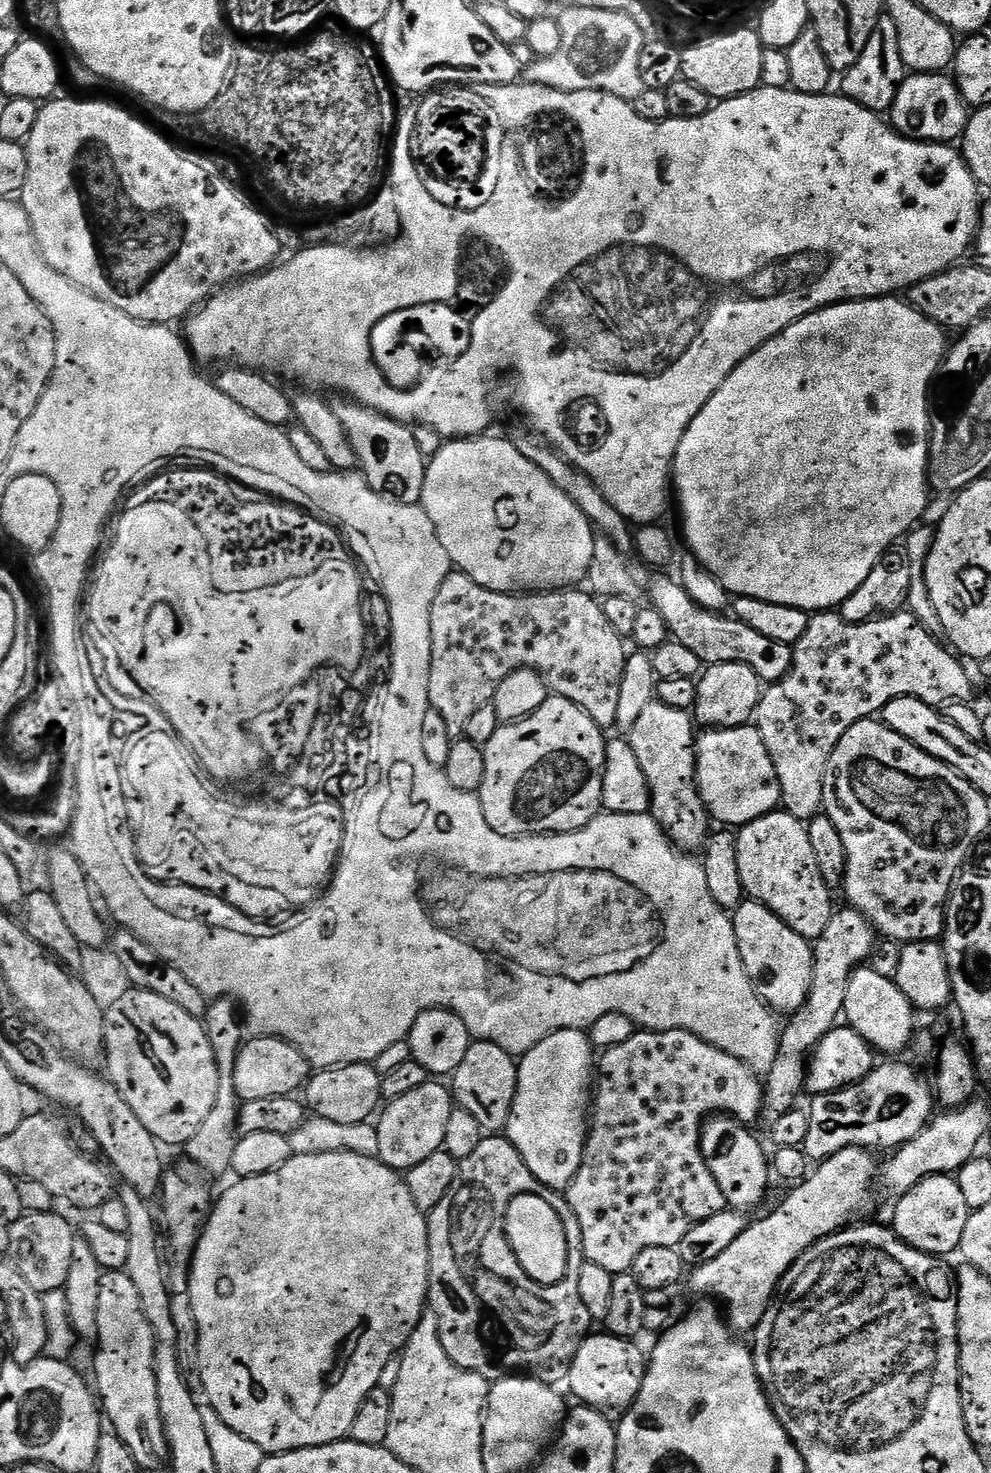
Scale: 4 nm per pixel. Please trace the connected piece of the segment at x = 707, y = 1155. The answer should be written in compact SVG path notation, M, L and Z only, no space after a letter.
M716 1114L704 1122L700 1135L700 1148L706 1166L714 1174L714 1182L724 1195L724 1203L729 1209L747 1213L748 1208L756 1208L768 1192L770 1177L770 1156L760 1145L760 1140L751 1132L747 1123L740 1123L732 1115Z

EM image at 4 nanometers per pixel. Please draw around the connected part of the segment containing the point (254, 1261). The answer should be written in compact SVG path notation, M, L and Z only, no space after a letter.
M323 1152L322 1154L293 1154L289 1160L278 1170L270 1170L266 1174L257 1176L246 1176L235 1181L224 1193L219 1193L218 1199L213 1203L212 1211L208 1213L208 1220L204 1223L204 1228L200 1231L200 1237L196 1243L196 1249L192 1255L192 1266L188 1270L188 1293L190 1302L194 1306L194 1316L198 1322L198 1354L200 1355L201 1386L203 1395L208 1395L207 1403L230 1426L230 1430L238 1430L242 1438L250 1438L250 1442L255 1442L262 1446L265 1454L275 1454L278 1452L293 1452L303 1448L313 1448L314 1446L326 1446L339 1440L349 1439L354 1417L358 1415L358 1410L362 1407L362 1402L366 1402L366 1394L370 1390L381 1387L384 1371L388 1368L388 1363L395 1361L403 1353L406 1342L410 1334L414 1334L414 1326L423 1318L428 1303L428 1217L426 1213L414 1202L414 1197L406 1186L403 1175L397 1169L383 1164L375 1156L367 1156L365 1152Z

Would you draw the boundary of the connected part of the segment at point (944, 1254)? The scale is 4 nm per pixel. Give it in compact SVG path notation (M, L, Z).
M955 1175L928 1176L915 1184L905 1196L899 1197L895 1204L890 1227L902 1242L941 1258L948 1258L951 1252L955 1253L959 1249L970 1209L966 1206L966 1197Z

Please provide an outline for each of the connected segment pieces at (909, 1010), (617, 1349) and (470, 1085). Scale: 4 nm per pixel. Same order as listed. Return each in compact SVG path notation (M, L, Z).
M861 966L852 973L846 986L843 1019L847 1027L862 1034L862 1038L866 1038L866 1042L877 1053L900 1052L907 1044L909 1047L913 1043L912 1027L916 1024L917 1013L895 979L888 977L887 980L882 973L868 967Z
M589 1334L578 1346L578 1354L574 1354L572 1364L568 1368L566 1385L577 1396L581 1405L604 1413L609 1418L619 1418L627 1412L628 1407L638 1398L638 1390L642 1390L642 1378L646 1367L646 1352L636 1345L635 1339L626 1336L610 1336L607 1334Z
M473 1039L466 1050L466 1056L450 1077L450 1091L453 1101L459 1107L470 1110L481 1129L488 1134L496 1134L507 1129L514 1094L518 1086L516 1073L517 1057L511 1056L502 1046L489 1040Z

